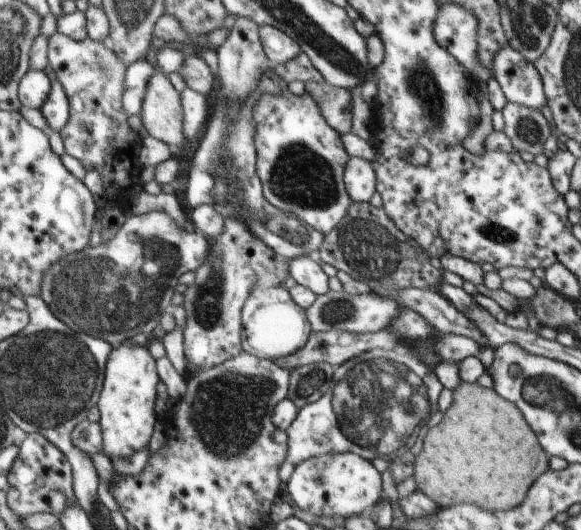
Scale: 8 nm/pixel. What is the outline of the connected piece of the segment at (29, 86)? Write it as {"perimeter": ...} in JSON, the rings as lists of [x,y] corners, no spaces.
{"perimeter":[[[33,69],[20,82],[20,99],[28,109],[40,109],[52,90],[51,77],[46,70]]]}

